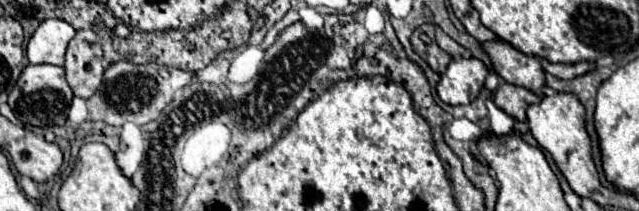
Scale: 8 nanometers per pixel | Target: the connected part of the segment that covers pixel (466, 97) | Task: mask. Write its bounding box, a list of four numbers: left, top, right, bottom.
[437,59,487,105]

